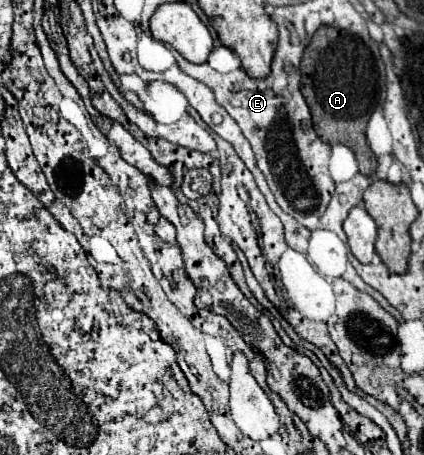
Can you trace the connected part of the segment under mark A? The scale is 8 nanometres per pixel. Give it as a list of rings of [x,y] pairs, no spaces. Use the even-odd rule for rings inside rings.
[[[321,25],[313,33],[301,59],[301,93],[313,113],[313,127],[321,141],[351,147],[359,161],[359,171],[371,175],[377,159],[367,145],[365,127],[379,103],[379,75],[369,47],[347,31]]]

